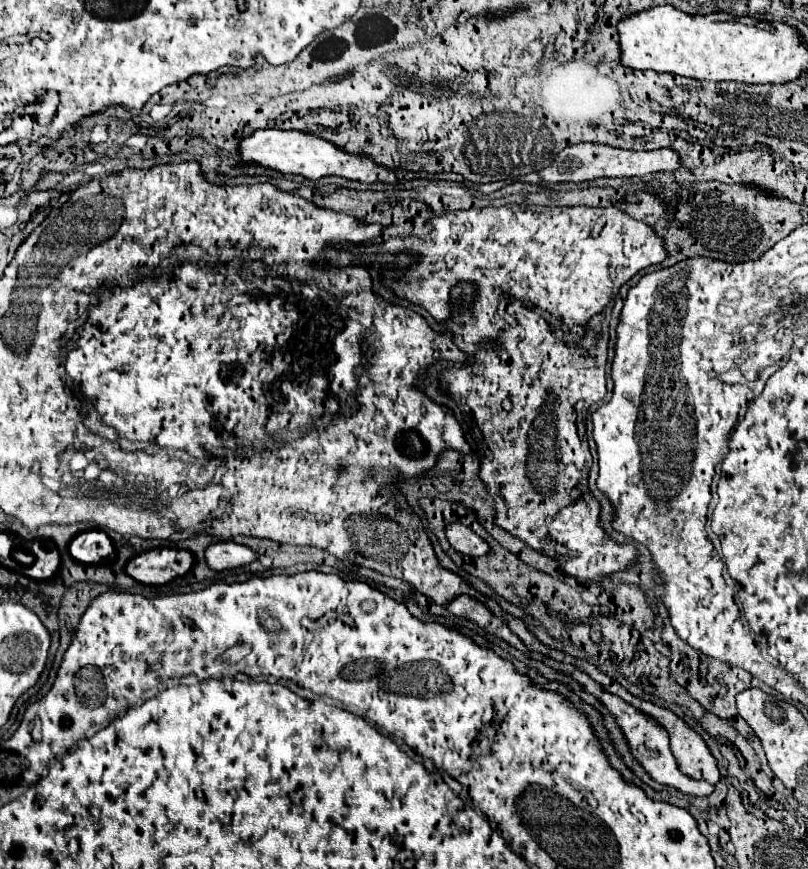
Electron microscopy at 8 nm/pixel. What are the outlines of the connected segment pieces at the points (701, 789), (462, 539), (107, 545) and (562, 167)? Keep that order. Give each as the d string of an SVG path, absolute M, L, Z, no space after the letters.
M565 665L565 669L561 669L561 671L567 673L567 675L571 675L575 681L583 683L589 693L593 693L595 697L599 697L607 705L607 709L617 717L617 723L621 725L621 729L625 733L625 737L627 737L627 741L629 741L629 745L633 749L633 755L637 757L637 761L647 769L647 773L655 781L659 781L663 785L671 785L671 787L675 787L675 789L679 789L683 793L697 795L697 797L705 797L705 795L711 795L713 793L713 789L715 789L713 785L709 785L707 781L693 781L691 777L685 777L685 773L681 773L681 769L677 769L677 759L671 755L671 749L669 749L669 733L665 733L657 725L657 721L653 721L651 717L645 717L645 713L641 713L639 709L633 709L633 705L629 705L627 701L621 701L621 697L605 691L601 685L597 685L597 681L593 681L581 669L577 669L573 665Z
M453 523L445 531L447 531L447 539L455 547L455 551L459 551L463 555L481 557L481 555L491 553L489 543L485 539L481 539L475 531L471 531L469 527L465 527L461 523Z
M85 531L77 535L69 543L69 553L73 555L73 559L85 565L107 565L117 559L117 551L111 539L105 533L97 531Z
M577 143L565 147L555 161L543 169L545 183L559 183L559 181L591 181L597 177L643 177L655 171L677 171L681 167L679 153L673 149L655 149L655 151L631 151L631 149L615 149L609 145L597 143Z

